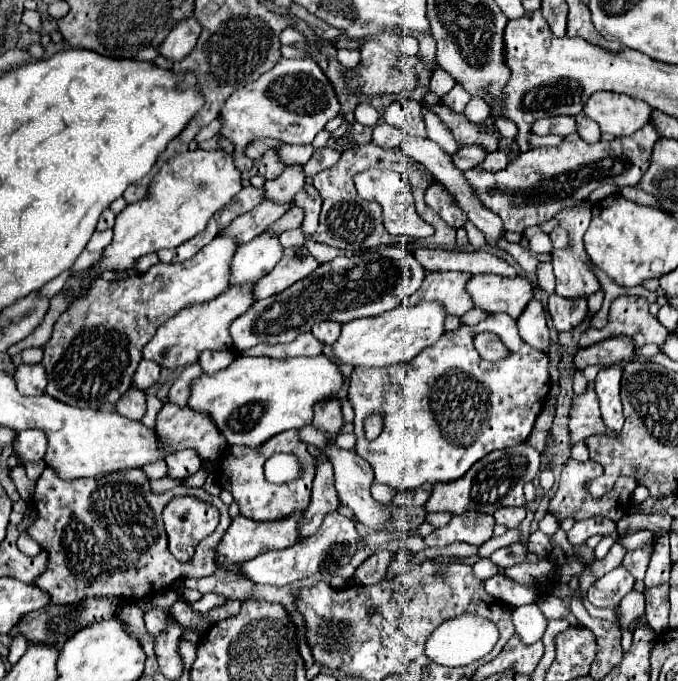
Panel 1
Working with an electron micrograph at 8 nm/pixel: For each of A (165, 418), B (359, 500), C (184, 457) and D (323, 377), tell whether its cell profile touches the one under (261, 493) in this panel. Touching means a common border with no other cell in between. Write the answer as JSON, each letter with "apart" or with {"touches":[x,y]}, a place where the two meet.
{"A":{"touches":[222,453]},"B":{"touches":[300,439]},"C":"apart","D":{"touches":[262,443]}}

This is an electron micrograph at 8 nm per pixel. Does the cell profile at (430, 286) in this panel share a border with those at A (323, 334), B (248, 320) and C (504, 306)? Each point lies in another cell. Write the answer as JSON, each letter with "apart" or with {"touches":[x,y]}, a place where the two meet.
{"A":"apart","B":{"touches":[417,288]},"C":{"touches":[468,292]}}

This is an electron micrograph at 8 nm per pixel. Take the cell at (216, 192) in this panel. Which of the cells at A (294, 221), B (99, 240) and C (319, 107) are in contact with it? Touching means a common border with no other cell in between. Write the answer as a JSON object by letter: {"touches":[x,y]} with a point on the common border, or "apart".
{"A":"apart","B":{"touches":[110,240]},"C":{"touches":[235,164]}}

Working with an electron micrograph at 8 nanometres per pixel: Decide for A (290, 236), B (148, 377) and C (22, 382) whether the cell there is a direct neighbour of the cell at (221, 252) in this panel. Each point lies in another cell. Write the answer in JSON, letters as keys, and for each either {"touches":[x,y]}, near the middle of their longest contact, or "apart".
{"A":"apart","B":{"touches":[134,371]},"C":{"touches":[46,376]}}

